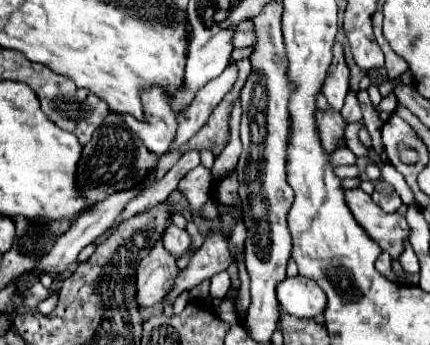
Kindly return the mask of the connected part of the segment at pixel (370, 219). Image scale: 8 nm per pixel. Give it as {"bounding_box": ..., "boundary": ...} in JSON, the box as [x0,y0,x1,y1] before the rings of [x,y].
{"bounding_box":[345,188,409,258],"boundary":[[[361,188],[345,190],[345,202],[369,238],[375,240],[385,252],[389,252],[391,258],[399,258],[403,252],[403,240],[409,236],[405,218],[401,214],[383,212]]]}

